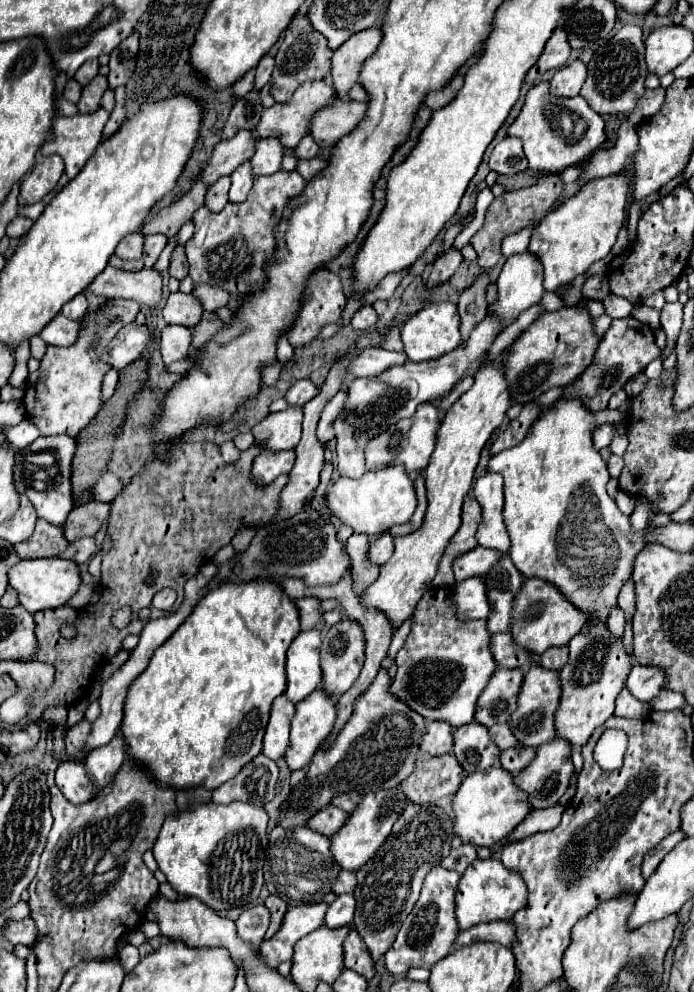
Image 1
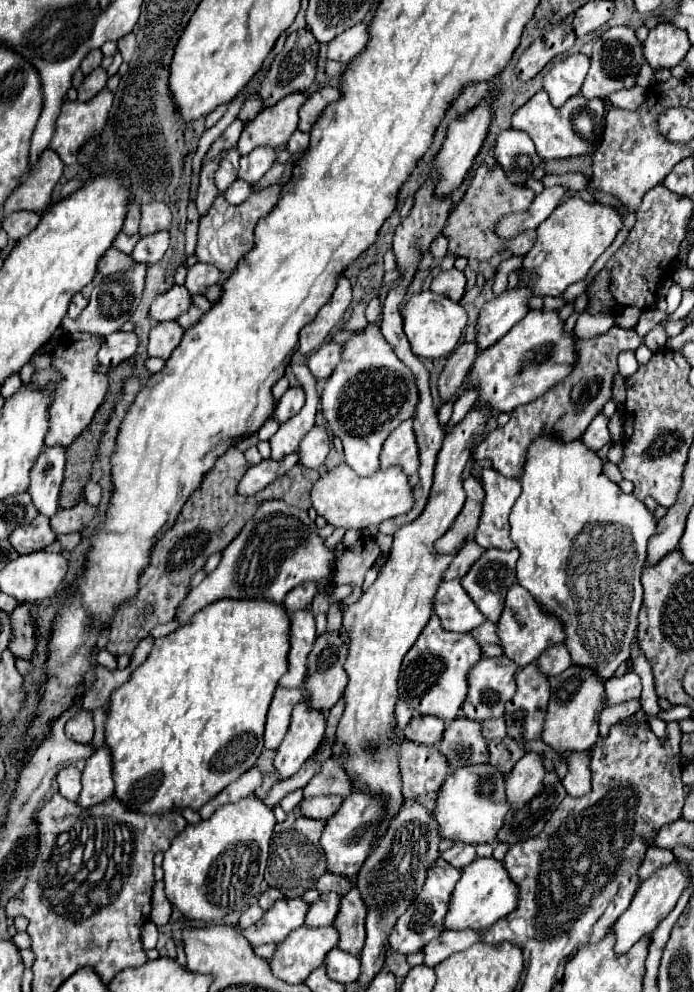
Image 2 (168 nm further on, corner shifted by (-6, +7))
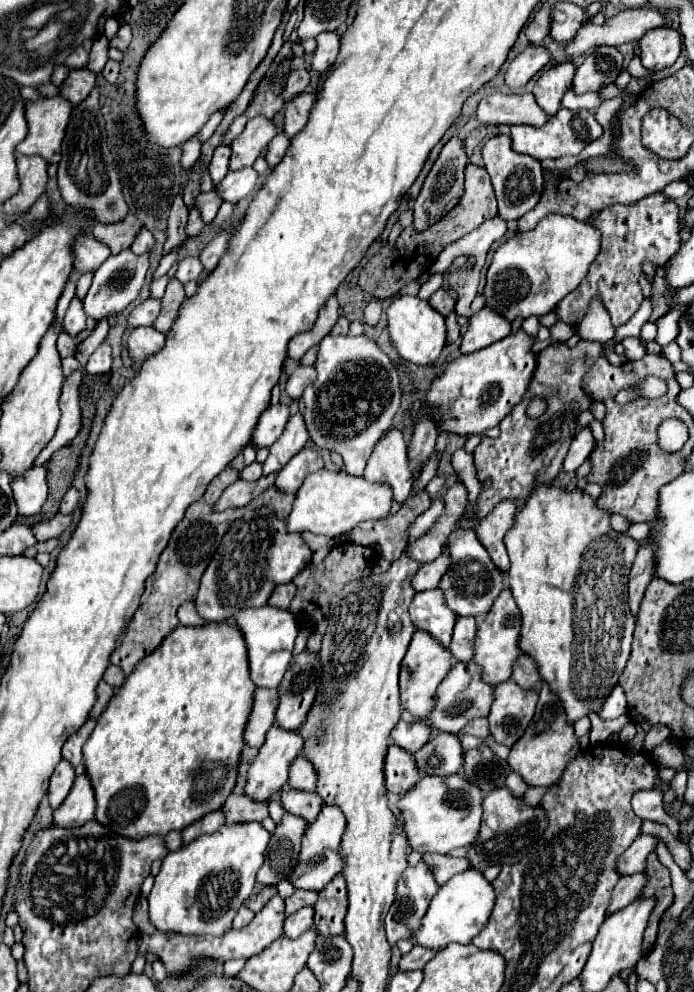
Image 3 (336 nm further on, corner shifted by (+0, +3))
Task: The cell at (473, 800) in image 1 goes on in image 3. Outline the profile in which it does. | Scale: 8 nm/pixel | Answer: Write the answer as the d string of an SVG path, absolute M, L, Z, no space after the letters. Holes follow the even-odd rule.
M460 775L422 777L408 793L398 799L400 823L404 827L408 845L420 853L450 853L456 847L468 847L476 841L482 821L480 809L482 793Z

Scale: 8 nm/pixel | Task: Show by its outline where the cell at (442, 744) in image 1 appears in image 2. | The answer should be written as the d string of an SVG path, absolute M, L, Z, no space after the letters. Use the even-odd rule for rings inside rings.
M414 715L404 729L404 737L414 743L420 743L420 745L438 747L444 737L444 729L446 729L446 723L438 717Z

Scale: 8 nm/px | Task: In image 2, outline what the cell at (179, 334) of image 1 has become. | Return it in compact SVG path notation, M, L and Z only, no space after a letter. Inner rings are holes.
M162 321L150 331L150 343L148 343L148 353L150 357L170 357L172 351L178 347L182 341L184 329L176 321Z

